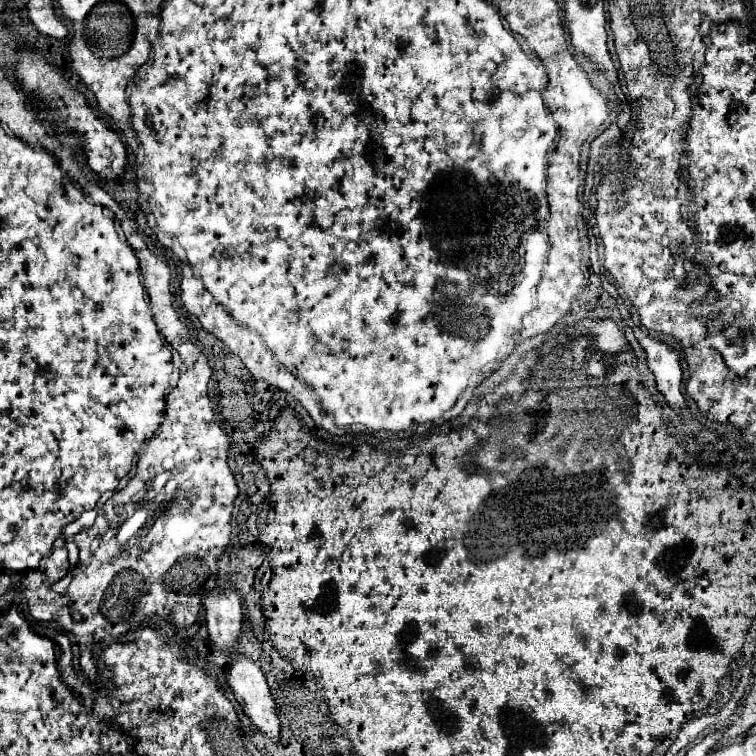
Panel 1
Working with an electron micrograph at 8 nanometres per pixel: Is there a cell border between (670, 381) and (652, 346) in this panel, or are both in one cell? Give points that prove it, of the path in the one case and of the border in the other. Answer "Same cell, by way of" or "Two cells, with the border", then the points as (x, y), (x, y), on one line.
Same cell, by way of (663, 353)

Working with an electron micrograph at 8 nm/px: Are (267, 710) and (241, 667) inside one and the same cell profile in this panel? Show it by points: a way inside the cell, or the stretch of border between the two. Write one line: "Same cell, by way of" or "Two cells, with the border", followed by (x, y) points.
Same cell, by way of (251, 689)

